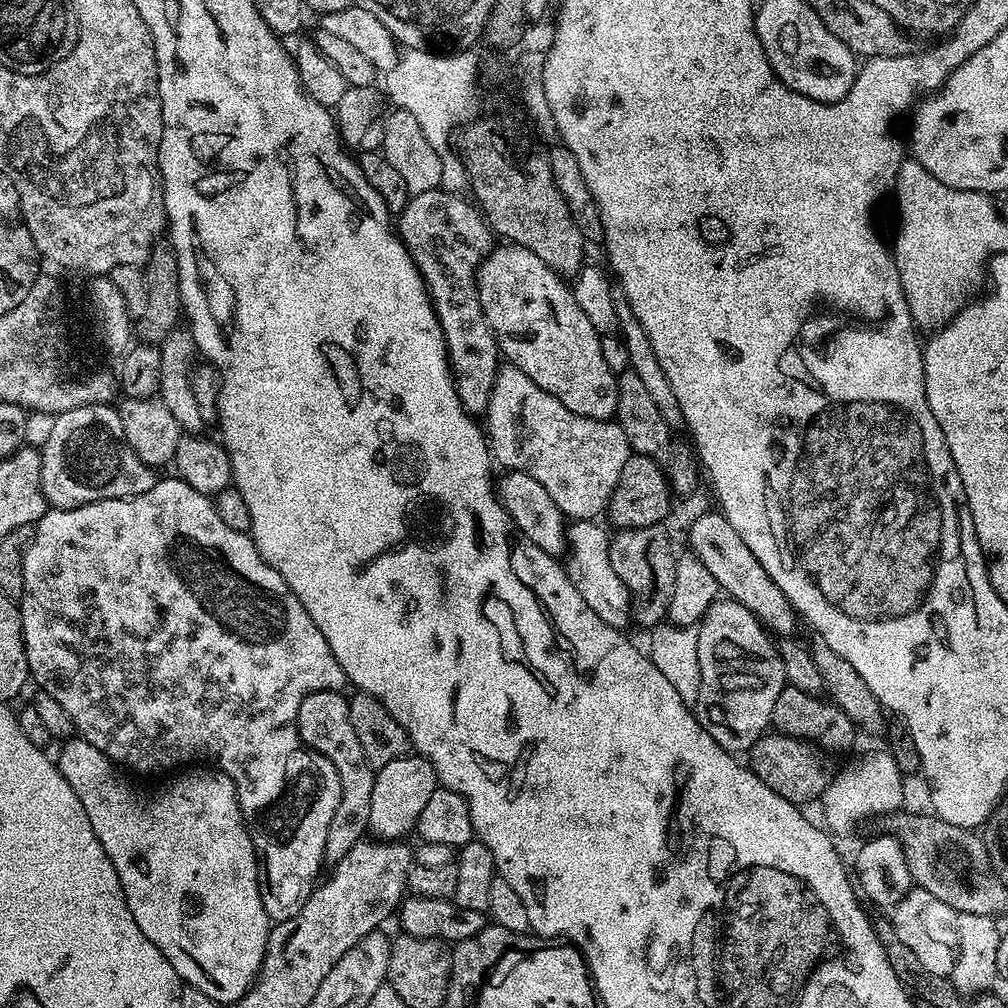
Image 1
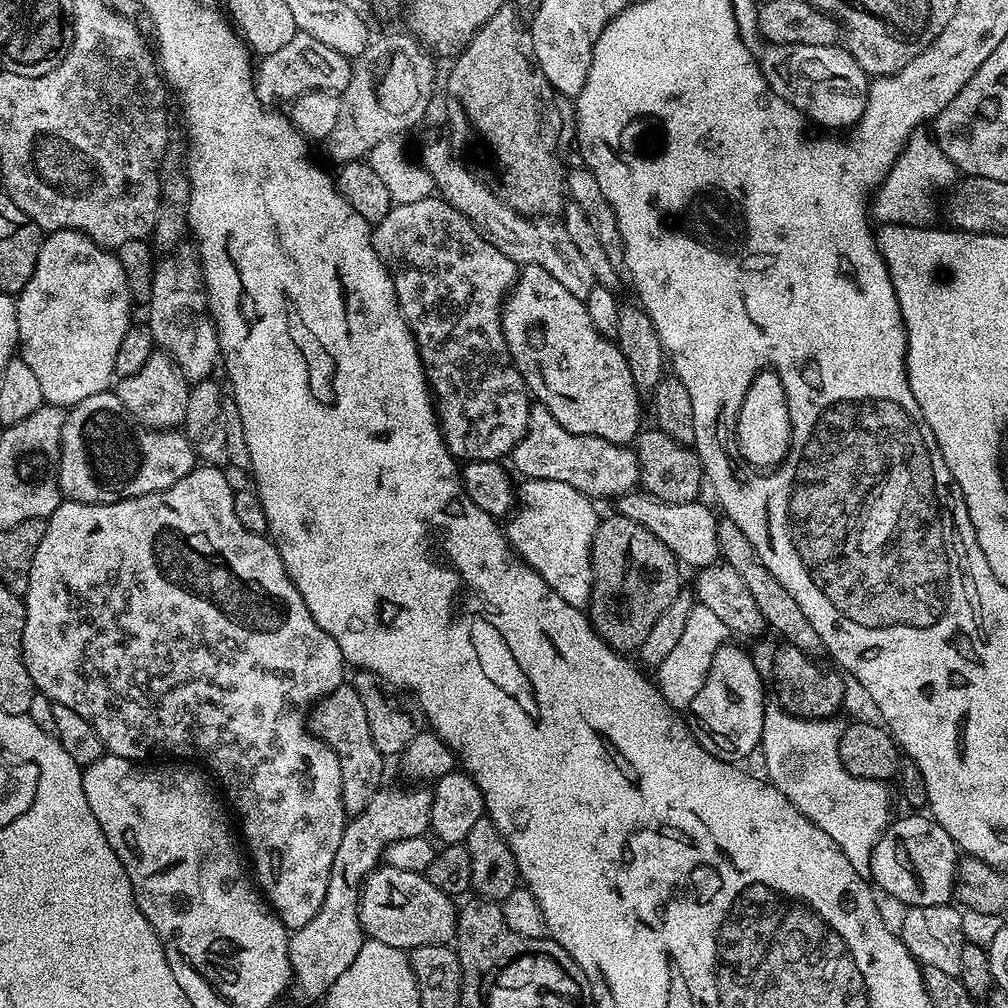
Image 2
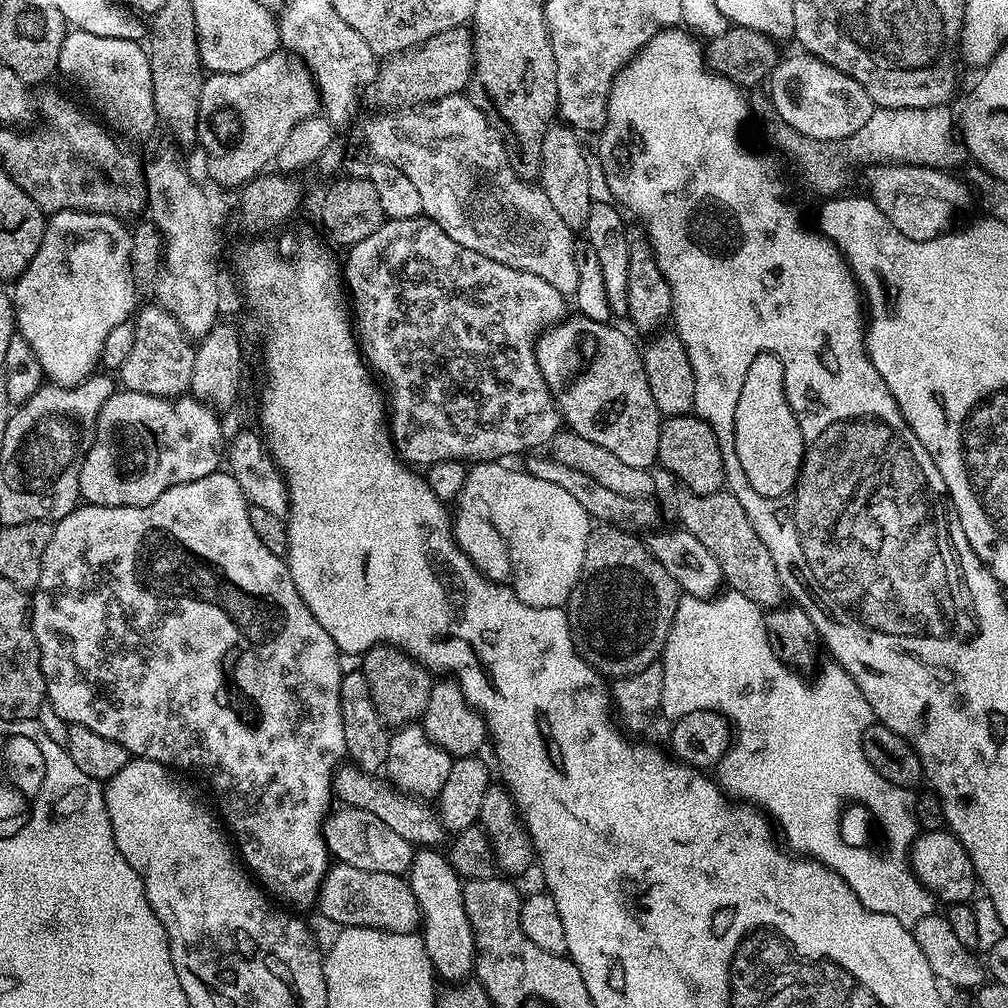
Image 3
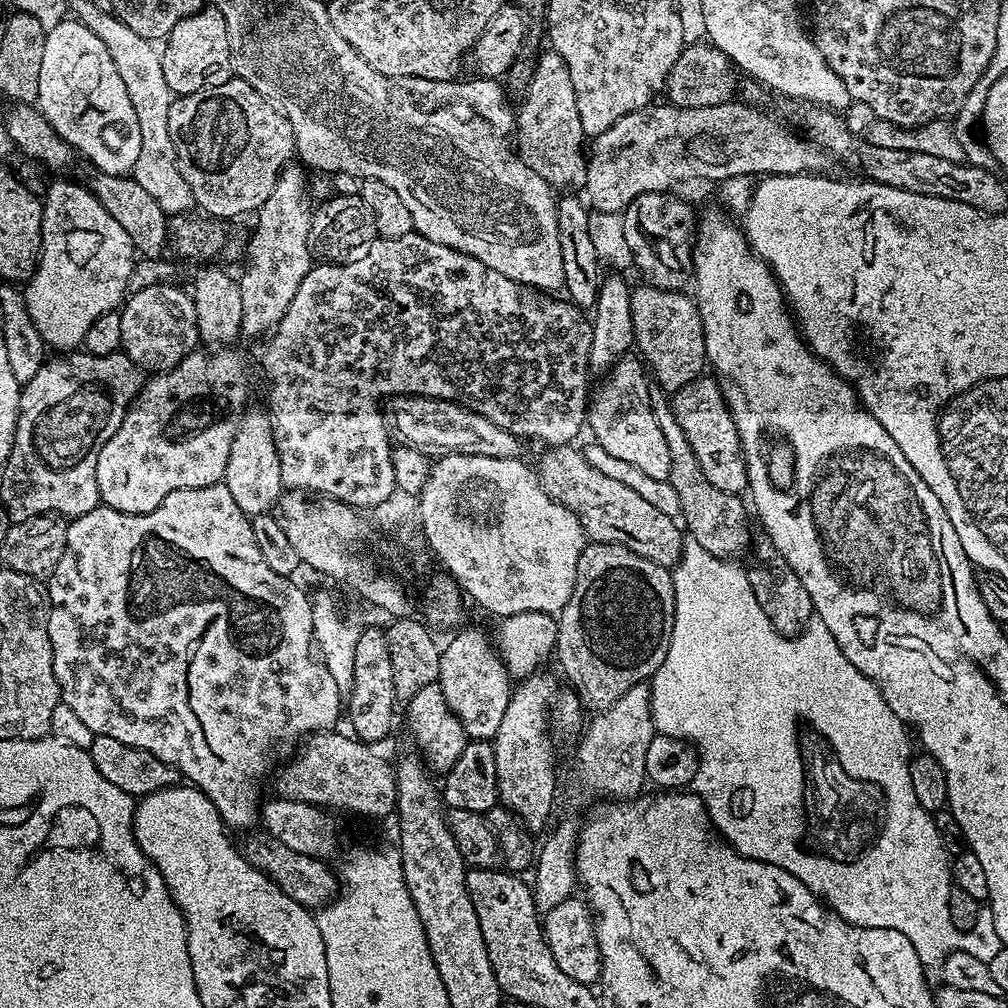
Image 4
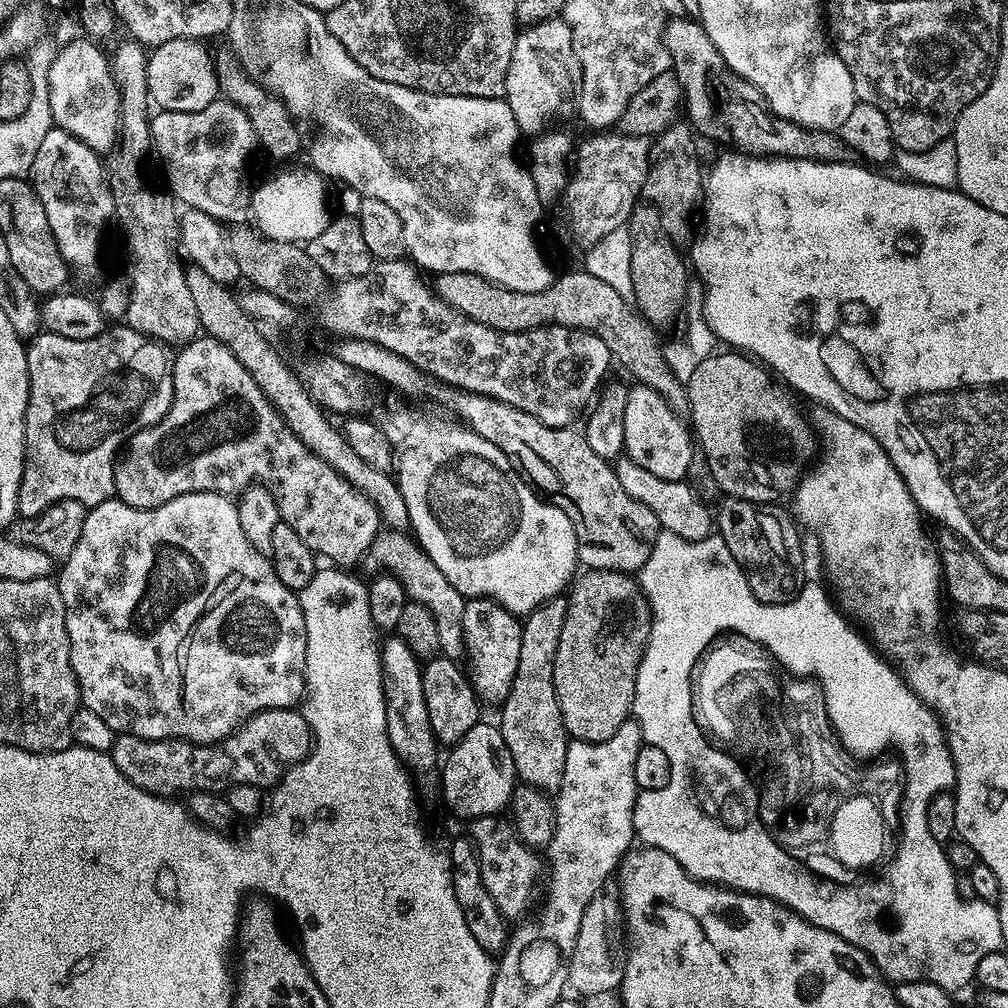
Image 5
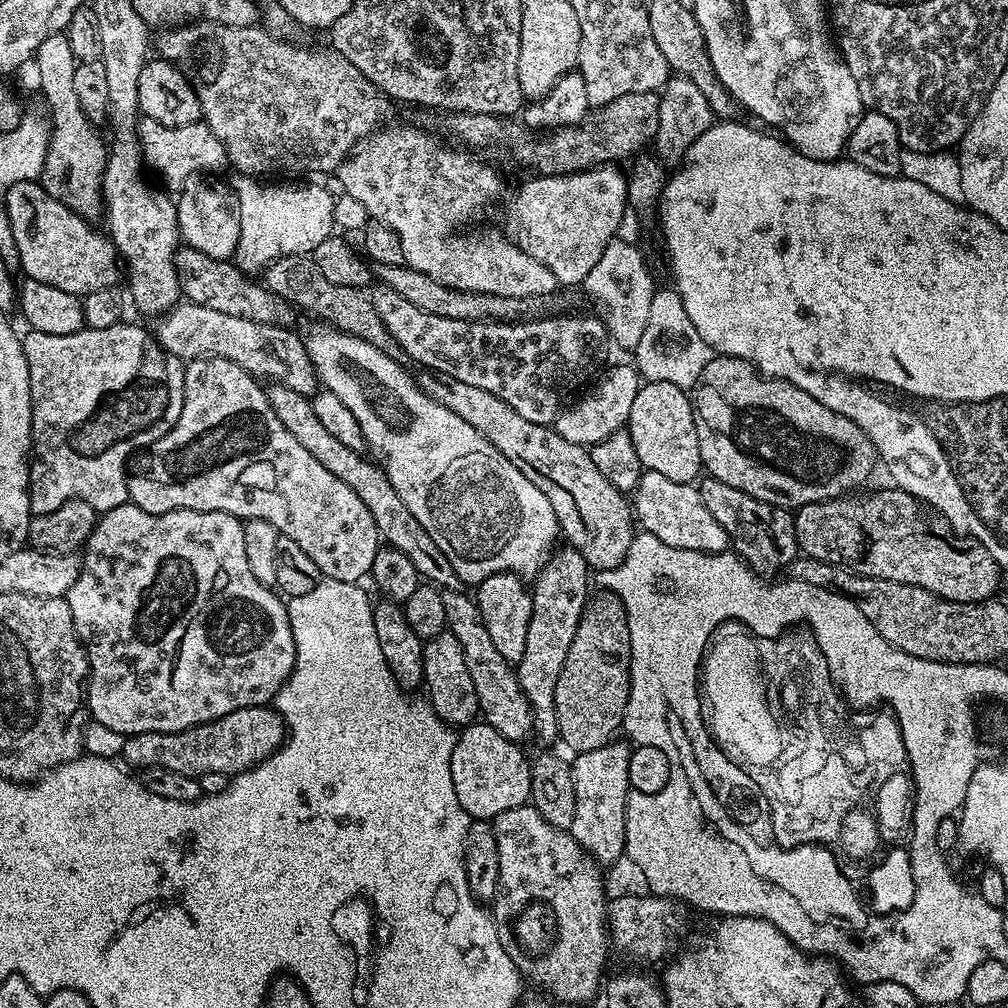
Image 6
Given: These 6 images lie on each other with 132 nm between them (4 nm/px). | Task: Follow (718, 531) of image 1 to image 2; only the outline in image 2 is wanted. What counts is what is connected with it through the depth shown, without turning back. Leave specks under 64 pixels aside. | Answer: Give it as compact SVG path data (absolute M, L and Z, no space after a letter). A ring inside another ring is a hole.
M633 490L624 496L615 497L615 511L621 516L630 518L630 522L638 522L638 526L646 526L666 550L676 555L681 565L689 564L692 570L699 570L717 563L721 559L718 546L718 516L715 511L704 505L704 502L694 504L667 504L661 500L655 500L643 490Z

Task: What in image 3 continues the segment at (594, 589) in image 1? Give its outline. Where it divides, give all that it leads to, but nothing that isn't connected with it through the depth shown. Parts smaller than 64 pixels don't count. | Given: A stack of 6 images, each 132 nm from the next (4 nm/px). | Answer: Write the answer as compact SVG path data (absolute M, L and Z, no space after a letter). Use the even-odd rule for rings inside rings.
M476 462L467 469L464 489L454 501L454 539L483 576L495 584L506 584L512 593L530 606L564 608L580 582L588 535L594 521L562 486L534 478L527 472L507 468L504 462Z

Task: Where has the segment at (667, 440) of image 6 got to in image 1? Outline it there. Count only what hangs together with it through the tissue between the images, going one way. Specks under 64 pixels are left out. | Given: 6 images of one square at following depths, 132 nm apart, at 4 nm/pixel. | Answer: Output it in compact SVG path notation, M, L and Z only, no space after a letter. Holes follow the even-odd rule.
M501 243L493 247L476 269L476 285L478 298L482 302L482 314L486 314L486 322L496 333L501 357L511 367L522 370L522 374L526 374L530 382L542 386L546 394L558 398L558 402L562 402L566 410L582 414L582 418L613 419L618 402L617 373L612 372L602 359L601 333L597 332L594 326L590 326L590 318L586 318L582 306L574 302L571 287L560 280L563 280L561 273L552 271L546 262L542 262L542 258L538 258L538 254L530 254L530 250L517 244Z

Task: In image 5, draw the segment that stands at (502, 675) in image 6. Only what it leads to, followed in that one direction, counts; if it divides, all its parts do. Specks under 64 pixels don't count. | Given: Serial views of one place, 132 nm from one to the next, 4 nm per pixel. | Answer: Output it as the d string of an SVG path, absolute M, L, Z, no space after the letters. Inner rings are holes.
M381 530L376 533L374 542L368 548L367 559L373 560L380 567L381 573L390 574L395 580L402 582L404 593L411 603L426 606L426 610L434 614L441 653L449 660L459 661L465 655L462 614L466 598L458 590L454 590L454 586L450 586L450 578L446 578L446 574L442 574L442 570L434 566L434 562L415 539L404 530Z

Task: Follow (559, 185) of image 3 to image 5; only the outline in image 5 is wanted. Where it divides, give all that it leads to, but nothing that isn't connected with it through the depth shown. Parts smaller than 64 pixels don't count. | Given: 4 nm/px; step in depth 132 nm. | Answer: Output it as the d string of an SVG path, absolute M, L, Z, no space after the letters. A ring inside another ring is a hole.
M562 18L545 20L531 24L517 35L514 50L510 54L510 66L506 70L503 99L507 100L514 114L514 122L518 122L521 133L532 138L537 134L547 133L555 129L563 120L568 120L578 108L580 91L582 90L582 66L578 62L578 54L574 54L574 42L570 34L570 26Z

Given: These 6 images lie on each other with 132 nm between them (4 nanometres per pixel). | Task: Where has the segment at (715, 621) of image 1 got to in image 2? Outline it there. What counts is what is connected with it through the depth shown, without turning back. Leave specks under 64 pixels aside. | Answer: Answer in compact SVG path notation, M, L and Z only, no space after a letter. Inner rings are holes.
M732 642L724 643L716 651L706 682L702 682L702 690L694 694L694 702L687 709L696 740L714 758L735 764L744 762L752 751L759 749L766 707L764 684L766 688L765 677L760 677L755 662Z

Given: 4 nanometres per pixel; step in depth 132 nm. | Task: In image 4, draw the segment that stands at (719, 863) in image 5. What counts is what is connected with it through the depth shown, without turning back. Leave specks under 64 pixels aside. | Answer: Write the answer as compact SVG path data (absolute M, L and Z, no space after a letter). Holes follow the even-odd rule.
M685 539L684 548L680 552L680 561L676 563L675 568L671 569L676 609L674 610L674 626L670 634L670 650L666 650L666 658L662 662L662 666L658 666L658 670L650 677L652 717L654 718L657 733L662 736L672 736L676 740L682 740L695 746L698 763L696 771L692 773L690 788L703 802L708 816L712 819L713 829L723 837L733 850L740 852L746 858L761 860L794 874L794 878L798 878L803 882L813 894L819 896L823 903L827 904L833 912L837 912L846 922L857 924L863 928L889 928L890 930L898 930L898 934L906 934L906 938L910 938L918 958L925 966L939 965L952 952L974 954L985 962L991 960L1002 947L998 938L998 930L994 930L994 918L992 917L991 908L981 907L980 917L971 931L961 931L950 920L947 899L950 898L954 887L954 872L950 867L950 856L948 860L948 852L944 849L944 840L940 837L935 822L932 821L935 820L933 813L922 810L920 799L916 797L910 763L914 756L914 751L912 752L914 740L910 735L908 725L902 722L902 718L898 718L898 714L894 714L894 710L890 710L890 706L886 706L886 698L880 693L879 686L869 676L862 674L862 670L858 670L854 666L854 662L850 662L850 658L846 658L846 654L842 654L838 642L834 642L834 634L830 634L830 630L826 630L826 622L813 618L804 627L800 635L791 638L783 636L770 622L766 610L762 610L762 606L748 581L747 571L743 567L739 568L736 564L739 563L723 556L710 554L710 550L698 546L696 540ZM798 716L814 722L834 742L834 746L840 750L840 756L842 756L842 760L846 764L856 764L856 776L874 778L880 784L884 784L888 788L888 792L890 792L890 820L894 820L894 822L888 822L884 838L876 844L876 848L872 852L868 852L854 866L838 866L838 864L832 864L828 860L822 860L822 842L814 842L814 828L802 828L800 764L798 764L798 754L796 754L796 746L794 746L794 722L796 722Z

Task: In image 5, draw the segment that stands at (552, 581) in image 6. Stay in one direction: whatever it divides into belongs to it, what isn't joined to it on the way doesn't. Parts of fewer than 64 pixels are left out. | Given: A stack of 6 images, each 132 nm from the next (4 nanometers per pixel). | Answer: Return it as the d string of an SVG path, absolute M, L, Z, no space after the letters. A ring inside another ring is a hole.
M557 598L527 613L522 624L522 654L518 654L516 677L510 694L499 709L501 712L498 727L510 750L510 758L514 758L517 777L531 788L538 788L545 794L555 794L562 786L566 770L566 750L570 739L568 731L564 728L562 710L558 706L554 690L554 654L558 650L558 638L562 638L562 622L567 609L567 599Z

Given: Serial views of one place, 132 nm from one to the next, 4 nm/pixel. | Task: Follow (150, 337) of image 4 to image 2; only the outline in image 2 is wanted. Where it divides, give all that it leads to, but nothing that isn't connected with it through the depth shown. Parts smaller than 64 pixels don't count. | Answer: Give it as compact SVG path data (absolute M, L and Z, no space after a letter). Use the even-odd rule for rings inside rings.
M156 350L138 374L117 379L114 391L137 425L149 430L176 430L186 418L189 387L189 381L185 380L180 367L163 351Z

